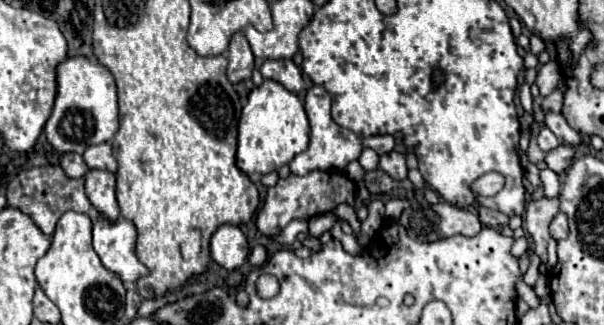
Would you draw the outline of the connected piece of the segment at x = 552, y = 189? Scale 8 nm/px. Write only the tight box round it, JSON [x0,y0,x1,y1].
[540,168,560,198]

